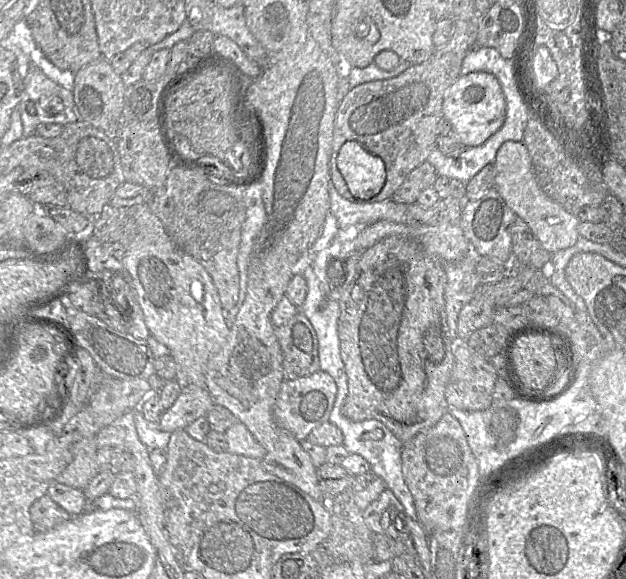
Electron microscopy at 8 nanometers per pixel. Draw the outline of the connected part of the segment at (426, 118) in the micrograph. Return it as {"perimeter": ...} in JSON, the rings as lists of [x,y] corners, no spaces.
{"perimeter":[[[454,20],[451,39],[444,46],[436,48],[425,62],[411,65],[396,77],[357,85],[338,104],[330,165],[332,158],[337,158],[340,148],[347,141],[359,142],[385,164],[385,185],[369,202],[391,199],[408,174],[427,161],[437,147],[438,124],[445,93],[461,75],[466,54],[472,48],[483,47],[475,46],[478,21]]]}

